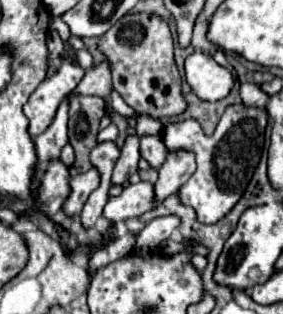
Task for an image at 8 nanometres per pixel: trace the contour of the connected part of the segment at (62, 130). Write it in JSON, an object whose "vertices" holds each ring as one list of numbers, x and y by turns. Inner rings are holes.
{"vertices":[[68,97,60,103,56,117,50,123,50,127,42,135,34,137,34,145,36,145,36,153,38,153,38,165,36,165,36,177,34,177,34,195,36,195,36,187,40,185,40,175,42,175,44,163,48,163,48,159,60,157,60,151,68,141,66,123,68,123]]}

